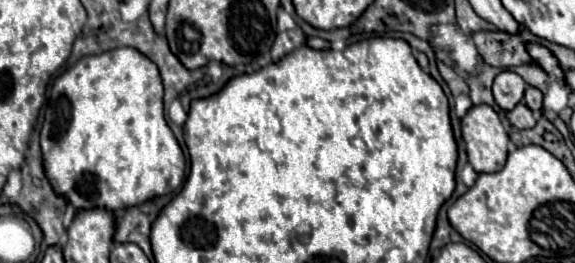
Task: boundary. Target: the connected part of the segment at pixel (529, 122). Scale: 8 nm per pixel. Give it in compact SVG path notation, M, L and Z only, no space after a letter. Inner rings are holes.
M519 102L513 110L509 110L507 116L509 116L509 120L511 120L511 126L515 126L515 128L519 128L519 130L523 130L523 128L533 128L533 126L535 126L535 114L533 114L523 102Z

